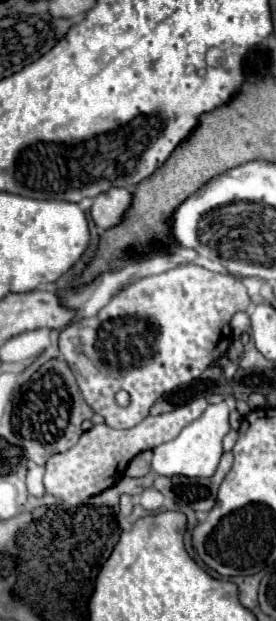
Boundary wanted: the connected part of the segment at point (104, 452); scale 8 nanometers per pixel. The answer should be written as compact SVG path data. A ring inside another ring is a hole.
M198 397L190 401L184 407L178 407L176 411L162 413L162 415L148 415L140 425L130 427L130 429L112 429L106 423L94 425L86 433L80 435L80 441L58 455L52 455L46 463L46 473L44 473L44 487L48 495L60 497L62 501L70 505L80 505L82 501L90 499L92 495L98 495L106 491L108 487L116 485L128 467L128 463L142 451L152 451L162 443L172 441L188 423L198 419L204 409L208 407L208 401L204 397Z

